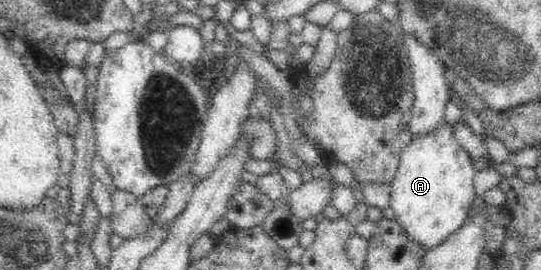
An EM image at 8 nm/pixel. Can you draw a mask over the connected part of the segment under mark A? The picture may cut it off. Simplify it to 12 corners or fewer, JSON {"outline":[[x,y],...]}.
{"outline":[[447,122],[412,139],[391,183],[393,219],[425,253],[475,198],[473,160]]}

